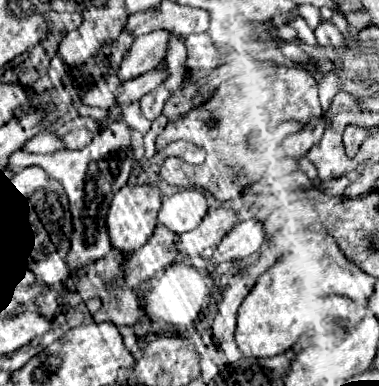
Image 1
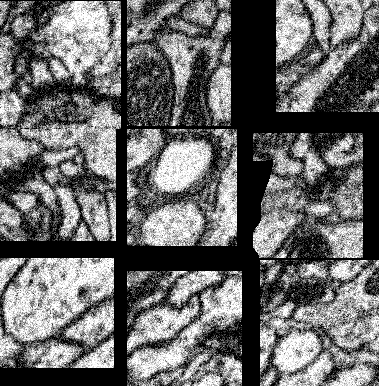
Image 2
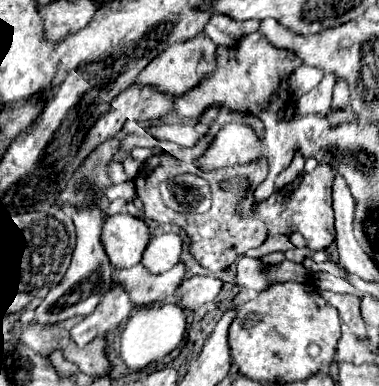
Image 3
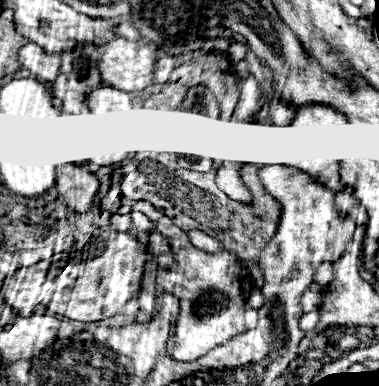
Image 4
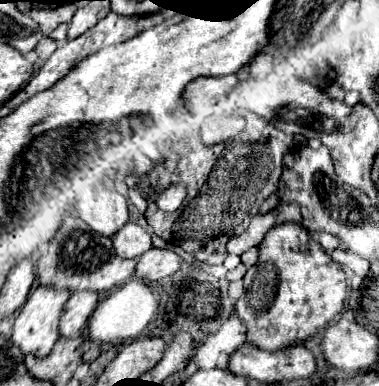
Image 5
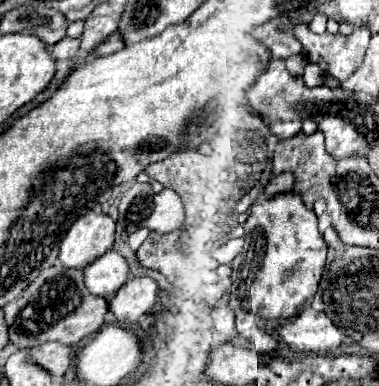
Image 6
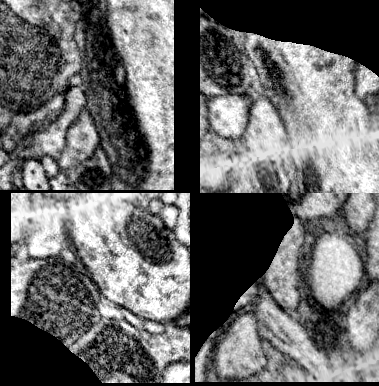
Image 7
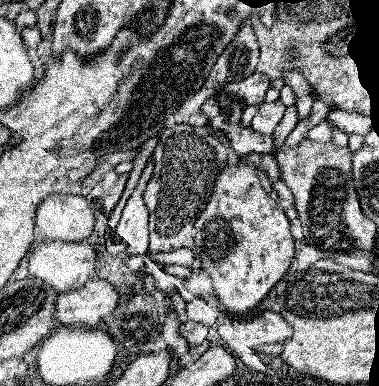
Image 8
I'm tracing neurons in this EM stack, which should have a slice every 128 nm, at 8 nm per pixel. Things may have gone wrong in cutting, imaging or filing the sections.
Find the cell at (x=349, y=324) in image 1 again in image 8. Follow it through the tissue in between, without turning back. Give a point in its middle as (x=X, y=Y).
(x=217, y=366)

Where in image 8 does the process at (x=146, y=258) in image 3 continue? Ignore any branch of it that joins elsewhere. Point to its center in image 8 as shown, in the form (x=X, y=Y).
(x=68, y=266)

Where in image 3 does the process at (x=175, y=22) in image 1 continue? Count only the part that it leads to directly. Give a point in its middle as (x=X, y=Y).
(x=222, y=30)

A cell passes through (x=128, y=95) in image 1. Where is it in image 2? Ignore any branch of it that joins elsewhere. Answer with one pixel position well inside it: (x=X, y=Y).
(x=3, y=150)

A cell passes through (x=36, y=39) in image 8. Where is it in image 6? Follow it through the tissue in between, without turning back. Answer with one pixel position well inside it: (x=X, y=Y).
(x=66, y=49)

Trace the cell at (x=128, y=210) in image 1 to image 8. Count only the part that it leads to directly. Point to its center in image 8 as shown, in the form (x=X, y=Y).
(x=62, y=218)

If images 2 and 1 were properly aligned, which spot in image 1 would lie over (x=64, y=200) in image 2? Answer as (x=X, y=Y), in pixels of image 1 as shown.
(x=320, y=69)

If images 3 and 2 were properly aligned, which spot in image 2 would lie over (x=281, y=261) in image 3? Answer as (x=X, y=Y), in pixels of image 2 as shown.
(x=29, y=92)

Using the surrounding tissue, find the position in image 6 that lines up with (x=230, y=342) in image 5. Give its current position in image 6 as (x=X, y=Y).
(x=221, y=352)

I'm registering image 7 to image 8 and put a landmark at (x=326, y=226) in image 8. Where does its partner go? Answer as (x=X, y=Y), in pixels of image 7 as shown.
(x=125, y=345)

